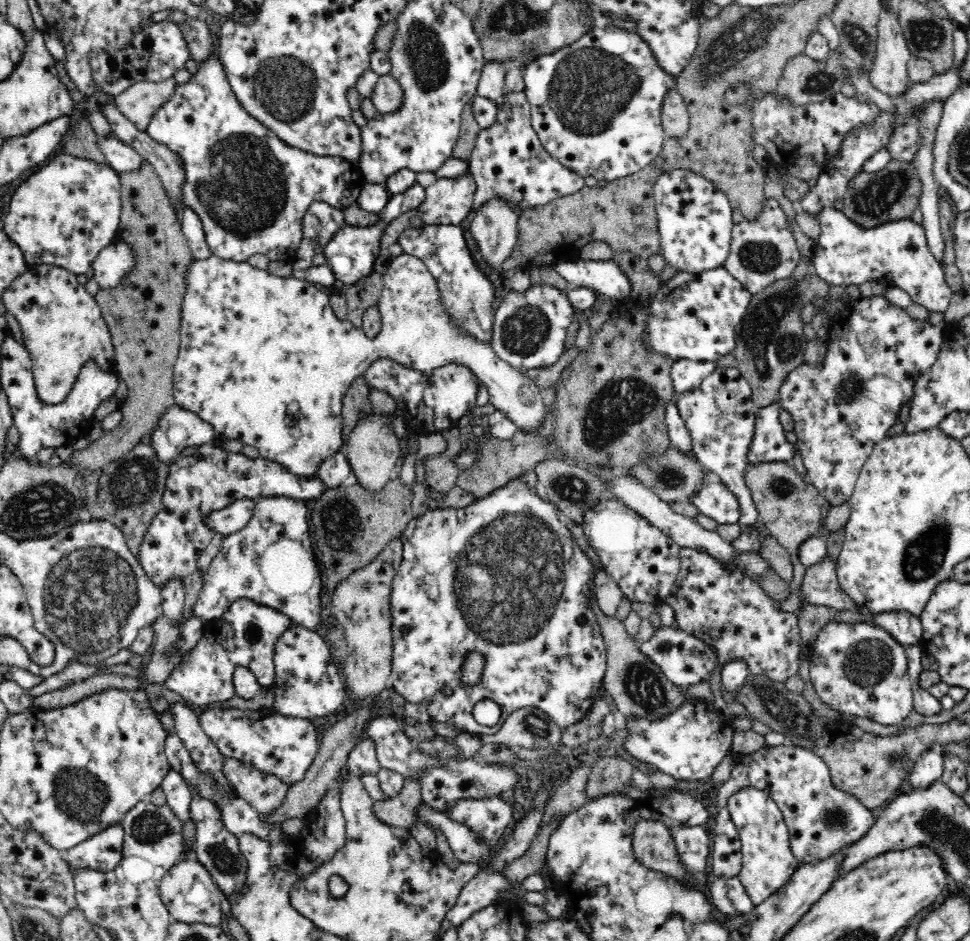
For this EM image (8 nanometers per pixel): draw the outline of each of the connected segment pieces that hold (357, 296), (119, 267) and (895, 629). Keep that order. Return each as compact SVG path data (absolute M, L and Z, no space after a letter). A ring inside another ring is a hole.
M374 271L356 284L344 285L342 290L348 306L347 319L356 325L356 328L360 328L363 326L364 311L379 303L383 290L383 276Z
M120 240L104 247L93 261L93 277L99 285L114 285L121 273L130 266L129 248Z
M902 613L875 616L877 625L883 626L902 645L923 644L922 623L917 616Z

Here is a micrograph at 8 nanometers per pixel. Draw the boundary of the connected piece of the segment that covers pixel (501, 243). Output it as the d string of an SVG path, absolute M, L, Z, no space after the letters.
M494 202L470 217L470 234L476 242L480 258L490 268L501 268L512 255L517 242L518 217L512 214L512 207L502 202Z

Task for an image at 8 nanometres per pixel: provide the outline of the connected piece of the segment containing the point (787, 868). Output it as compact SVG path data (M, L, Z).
M756 786L736 790L727 802L728 812L741 842L739 877L755 905L778 892L800 870L802 864L792 853L790 831L783 812L772 795Z

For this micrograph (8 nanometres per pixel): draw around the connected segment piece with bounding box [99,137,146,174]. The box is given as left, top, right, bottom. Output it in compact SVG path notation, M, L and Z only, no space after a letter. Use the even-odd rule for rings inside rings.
M116 137L99 138L99 144L102 145L103 153L107 156L108 162L120 174L138 172L146 163L145 158L142 158L132 147Z

